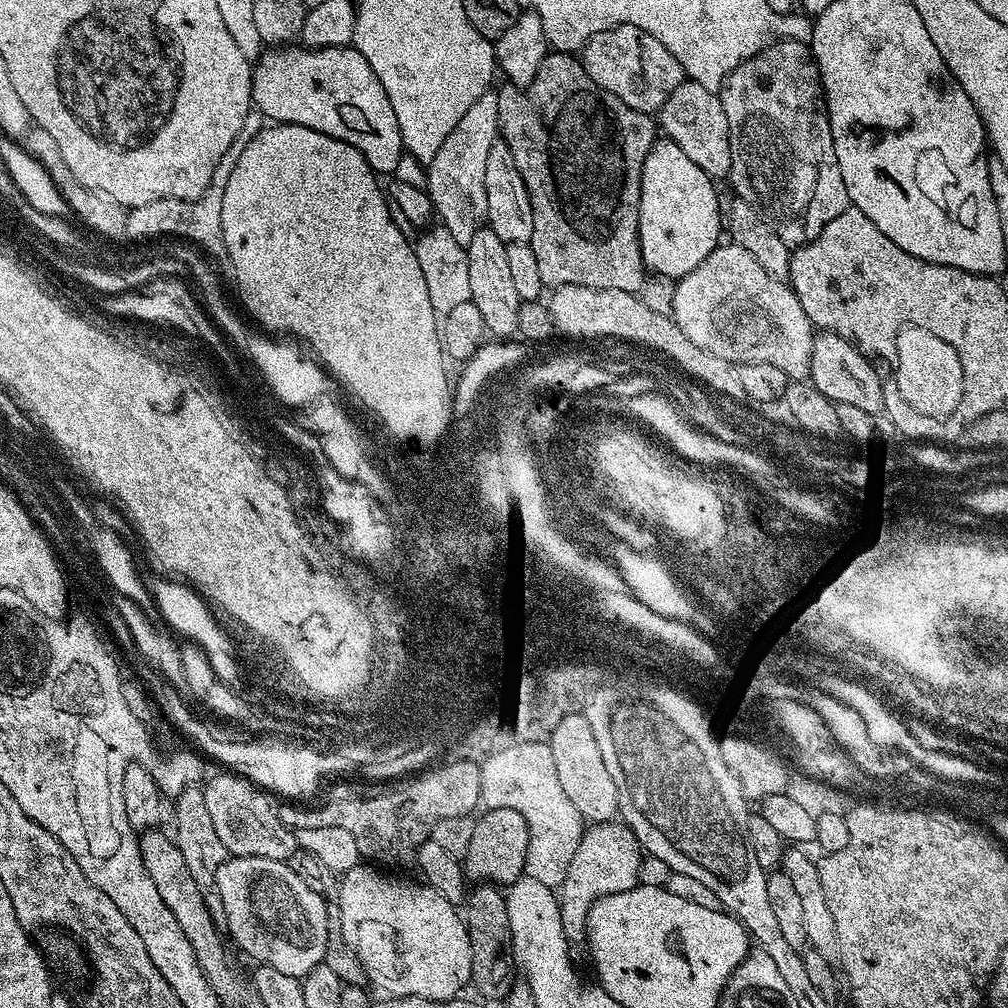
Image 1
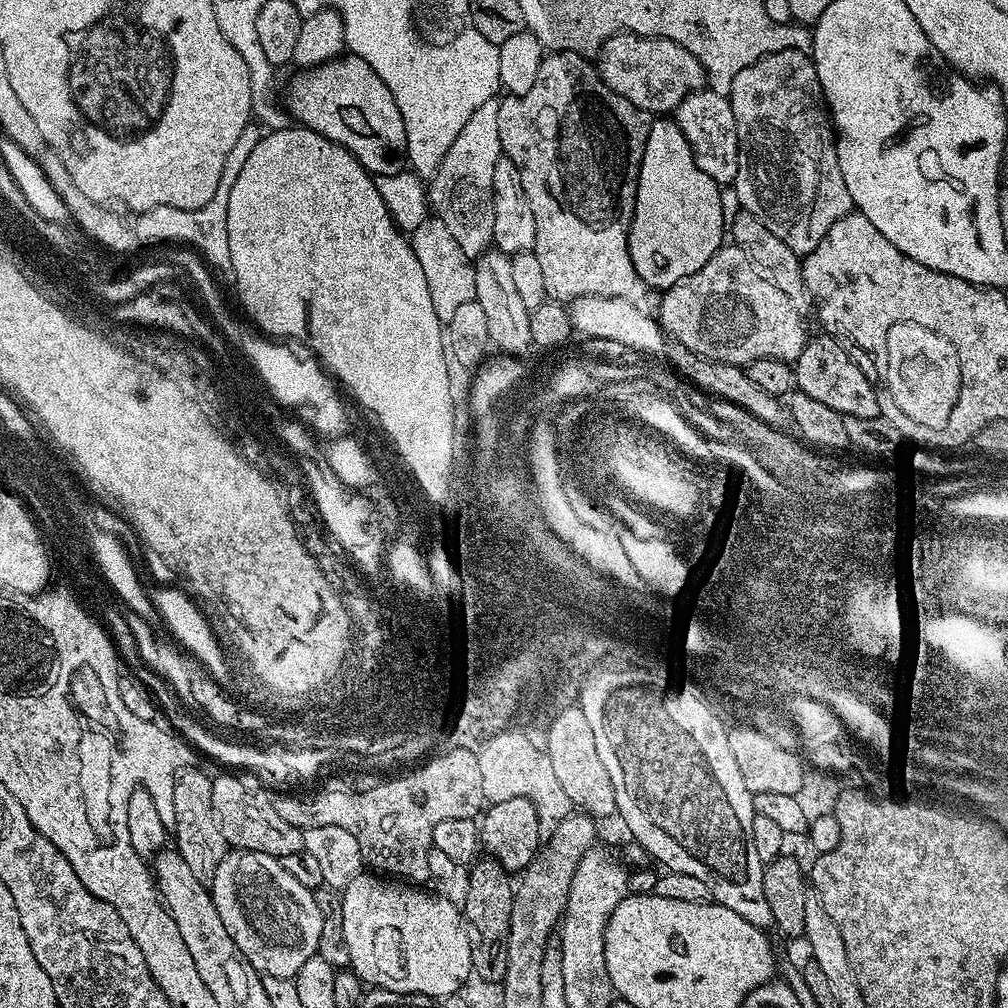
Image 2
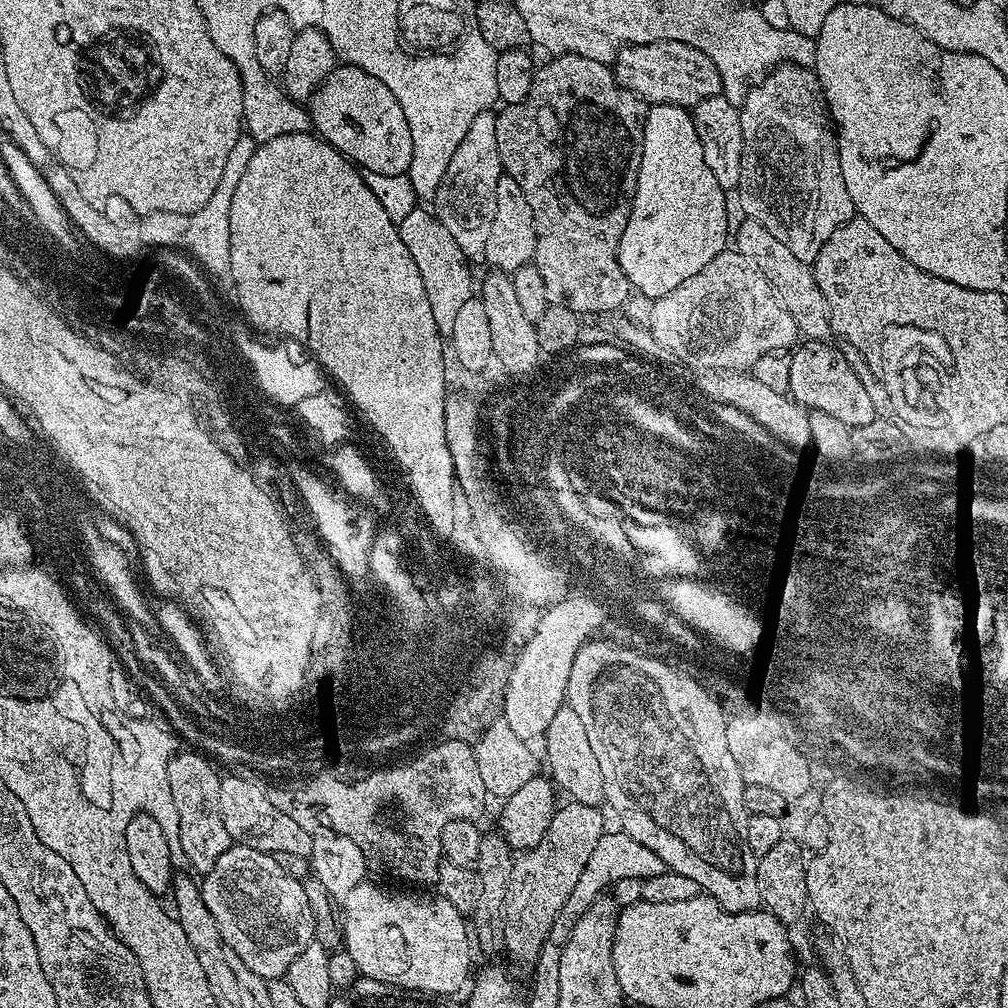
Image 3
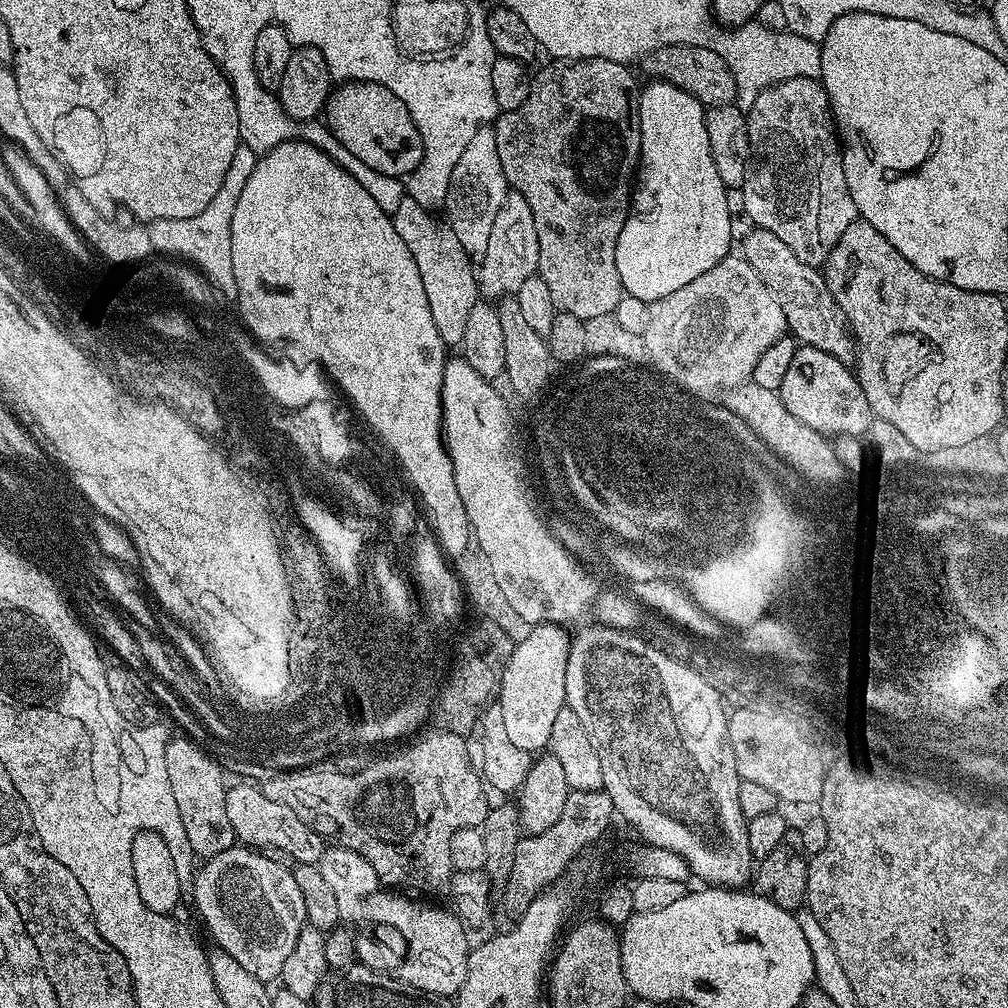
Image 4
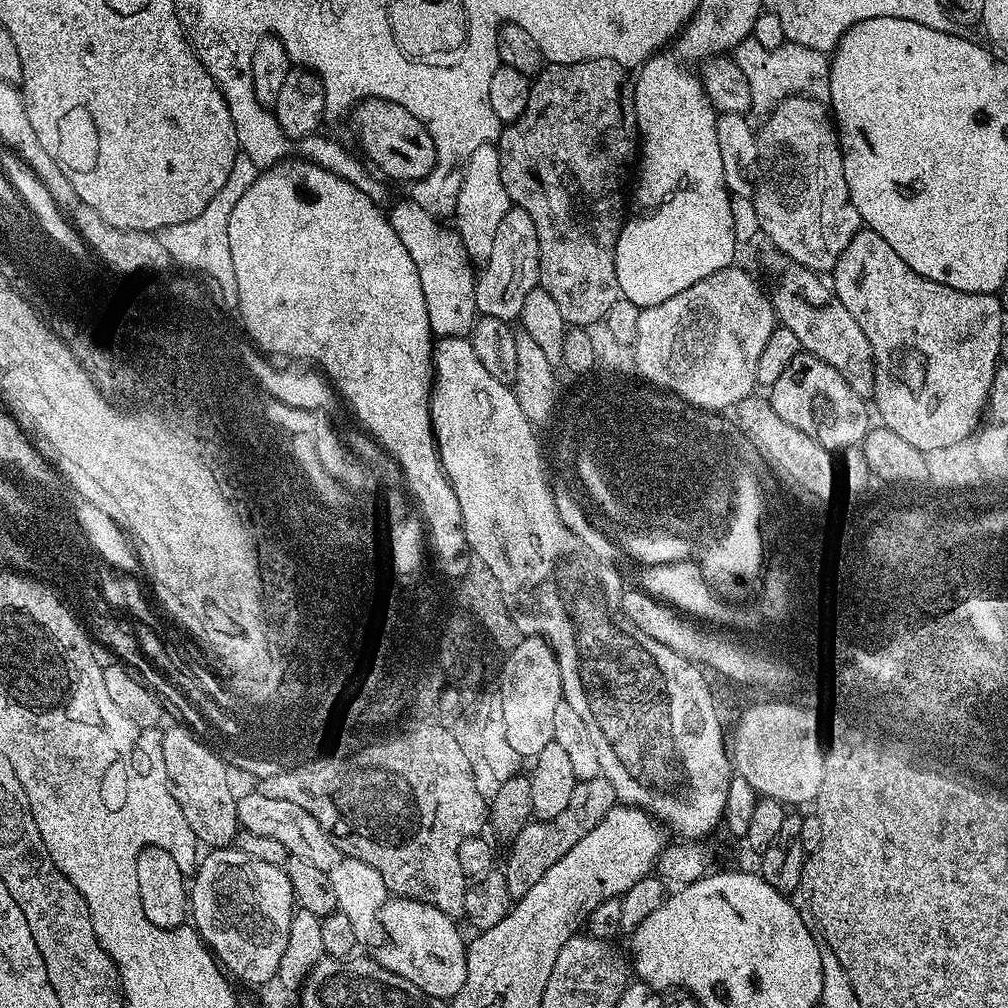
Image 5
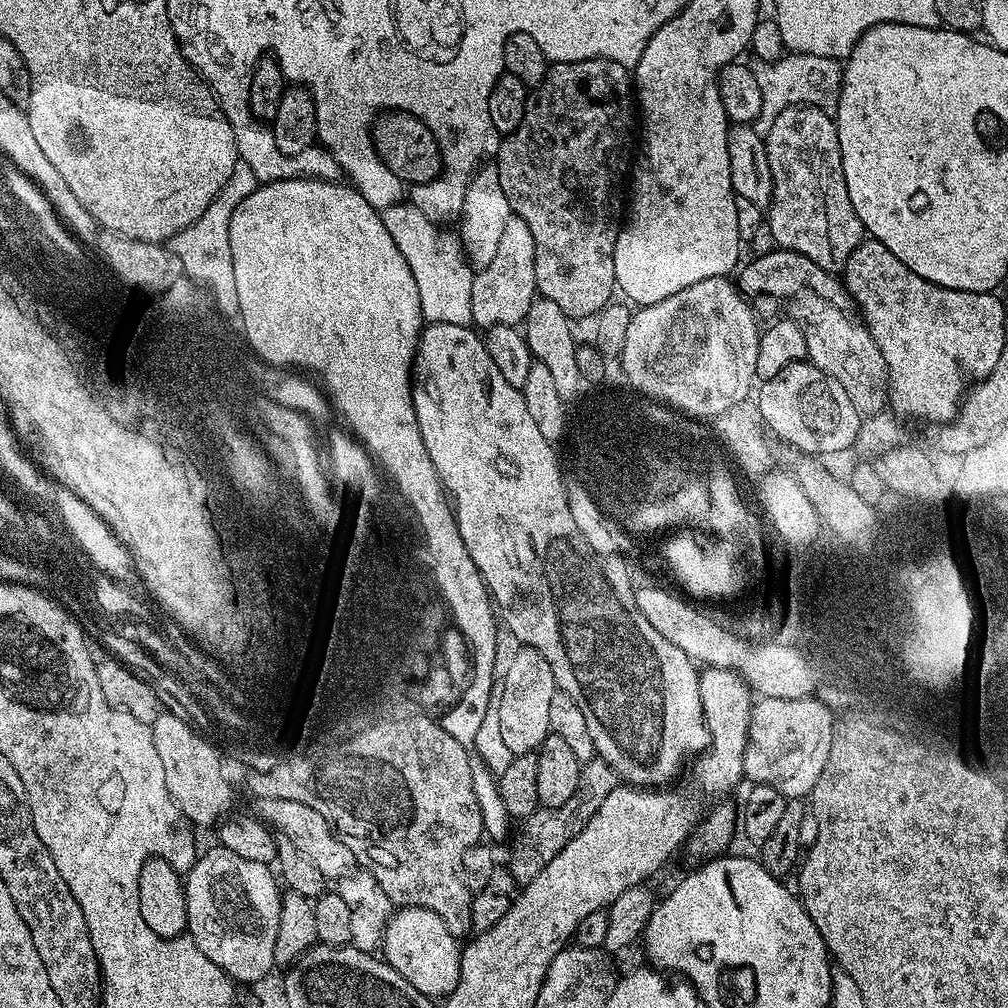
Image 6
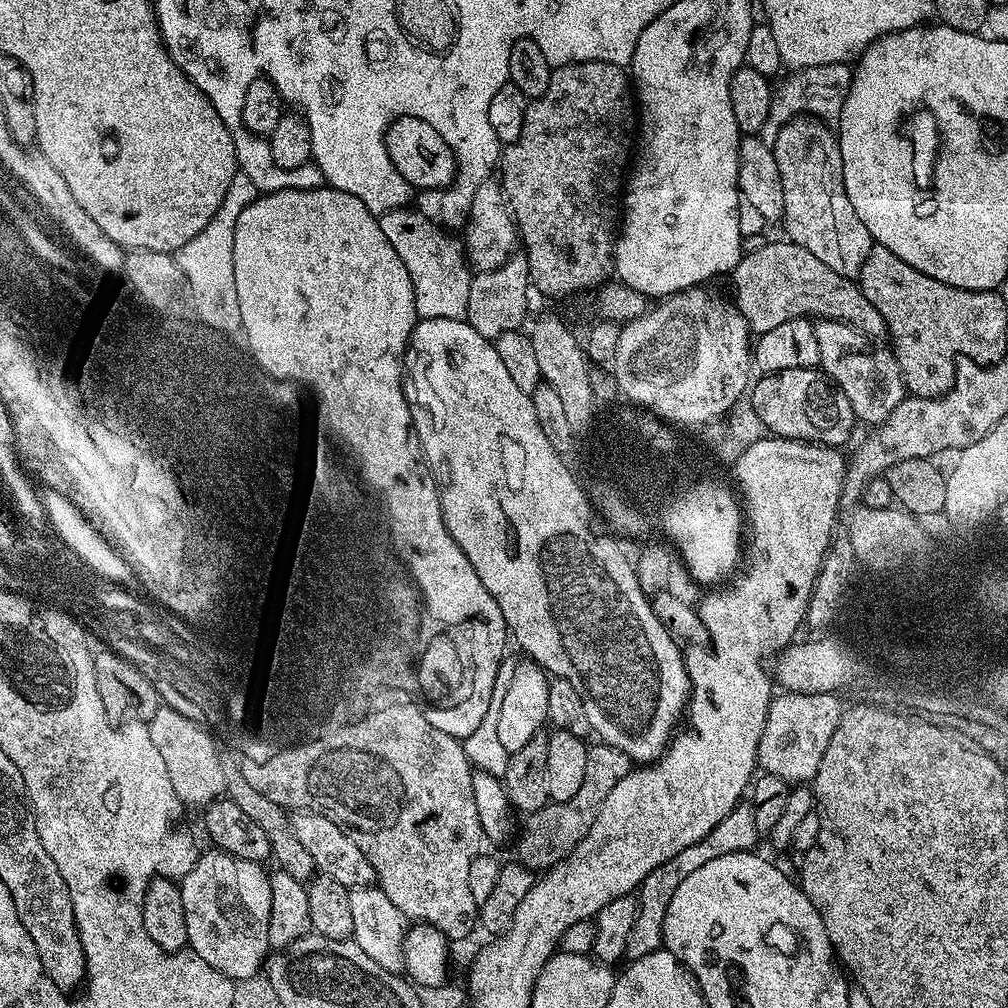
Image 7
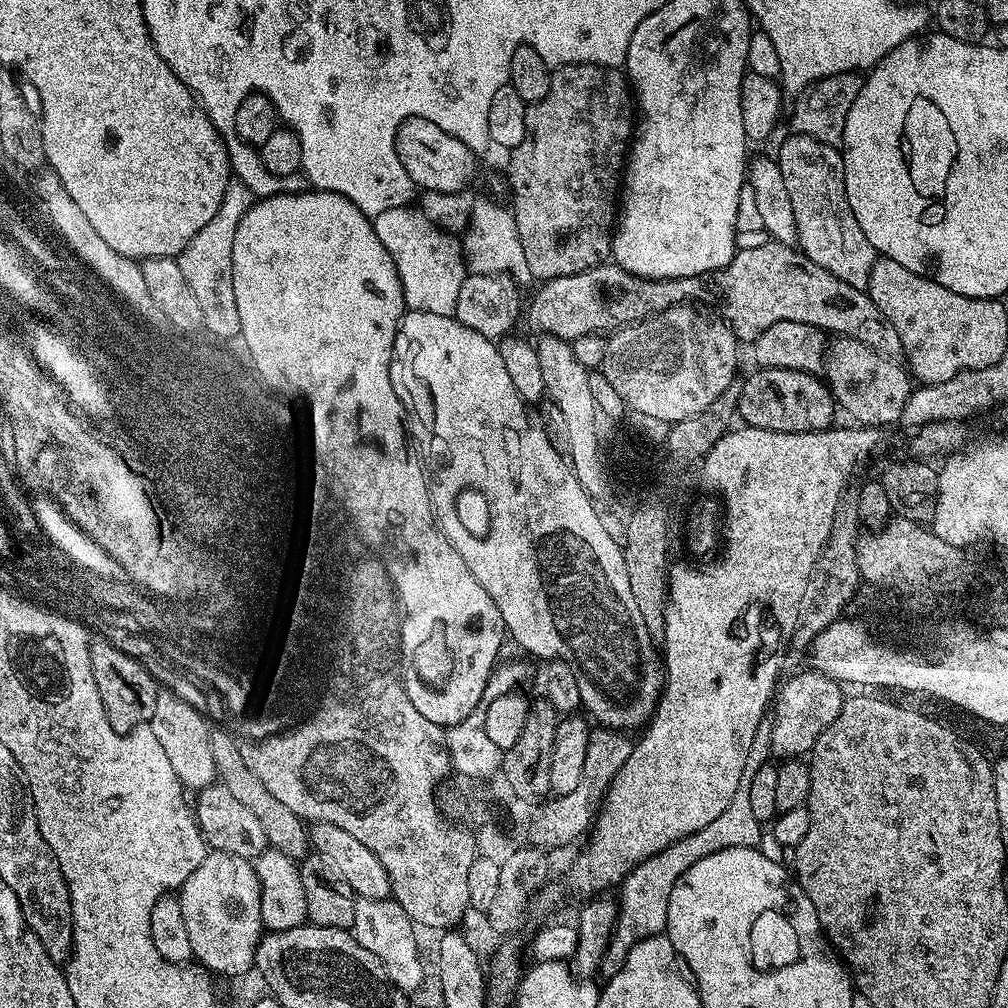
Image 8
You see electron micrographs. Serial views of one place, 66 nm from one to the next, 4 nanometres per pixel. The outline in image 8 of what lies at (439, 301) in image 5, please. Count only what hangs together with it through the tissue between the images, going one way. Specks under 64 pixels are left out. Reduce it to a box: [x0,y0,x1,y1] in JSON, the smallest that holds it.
[373,208,466,316]

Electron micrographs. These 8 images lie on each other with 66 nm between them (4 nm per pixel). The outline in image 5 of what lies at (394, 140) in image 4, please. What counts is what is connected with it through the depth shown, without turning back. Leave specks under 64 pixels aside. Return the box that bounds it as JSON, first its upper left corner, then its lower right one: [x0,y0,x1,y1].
[350,100,436,182]

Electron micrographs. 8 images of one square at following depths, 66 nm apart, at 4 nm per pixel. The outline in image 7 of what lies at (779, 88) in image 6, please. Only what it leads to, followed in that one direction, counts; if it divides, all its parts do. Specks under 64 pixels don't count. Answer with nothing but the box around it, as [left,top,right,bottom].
[758,64,853,145]

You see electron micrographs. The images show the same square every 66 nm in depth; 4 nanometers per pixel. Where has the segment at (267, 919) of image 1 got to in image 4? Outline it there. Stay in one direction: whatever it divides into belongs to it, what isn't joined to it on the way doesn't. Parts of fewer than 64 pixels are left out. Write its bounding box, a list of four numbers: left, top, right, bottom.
[194,844,307,984]

